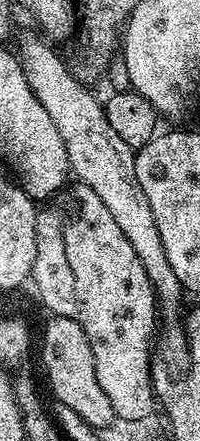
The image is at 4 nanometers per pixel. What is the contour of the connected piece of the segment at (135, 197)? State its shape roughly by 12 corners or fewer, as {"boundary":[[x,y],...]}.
{"boundary":[[37,31],[24,78],[60,130],[70,171],[124,230],[161,311],[184,297],[135,149]]}

